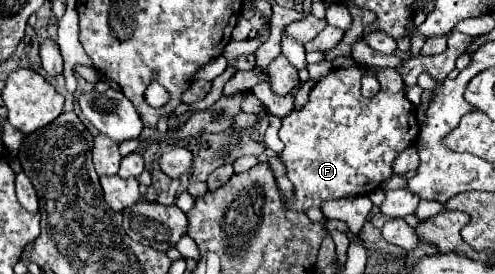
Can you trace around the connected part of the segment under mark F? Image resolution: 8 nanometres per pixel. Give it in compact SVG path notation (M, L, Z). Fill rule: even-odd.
M357 64L351 68L333 68L313 86L305 108L299 112L291 112L283 118L279 138L285 144L285 148L277 158L285 164L287 178L293 184L291 196L281 194L285 208L291 208L291 212L307 212L309 208L321 208L321 204L327 200L343 200L375 192L387 178L393 176L395 158L417 142L421 126L413 112L413 104L405 96L403 76L395 68L371 70L381 84L381 90L373 98L365 98L361 94L365 66Z

